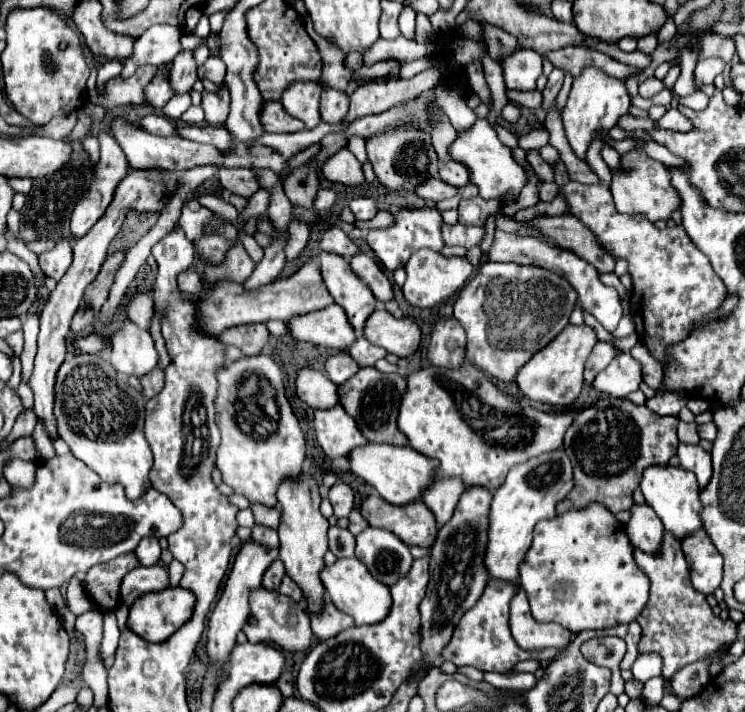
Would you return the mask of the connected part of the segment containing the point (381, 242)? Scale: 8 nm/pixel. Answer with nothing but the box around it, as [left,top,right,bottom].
[366,208,444,272]

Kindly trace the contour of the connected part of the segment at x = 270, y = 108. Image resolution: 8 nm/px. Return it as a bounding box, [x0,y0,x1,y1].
[262,102,304,132]

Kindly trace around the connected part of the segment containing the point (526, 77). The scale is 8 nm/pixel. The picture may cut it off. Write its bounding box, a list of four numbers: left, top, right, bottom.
[502,50,542,90]

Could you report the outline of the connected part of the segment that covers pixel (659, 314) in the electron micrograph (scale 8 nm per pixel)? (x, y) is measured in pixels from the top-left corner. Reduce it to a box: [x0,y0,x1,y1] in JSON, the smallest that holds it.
[540,182,728,366]

